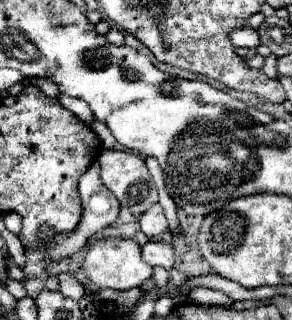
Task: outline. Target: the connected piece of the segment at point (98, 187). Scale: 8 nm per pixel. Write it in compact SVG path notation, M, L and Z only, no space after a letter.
M94 161L94 163L88 167L88 171L80 177L78 189L80 189L82 207L84 207L82 221L80 221L80 225L78 225L72 233L68 233L66 243L52 243L52 245L46 245L46 249L44 249L44 251L46 251L46 257L52 259L52 261L62 261L62 259L68 259L68 257L76 255L76 253L86 245L86 239L88 239L90 235L100 233L102 229L110 227L110 225L116 221L118 213L120 213L120 203L116 201L116 197L114 197L114 195L102 185L102 181L100 181L100 165L98 165L98 161Z

